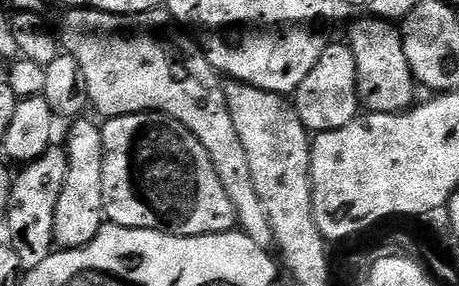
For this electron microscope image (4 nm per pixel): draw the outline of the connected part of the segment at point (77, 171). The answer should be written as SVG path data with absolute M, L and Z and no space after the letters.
M76 118L71 121L72 129L68 132L68 173L62 186L62 195L58 197L58 210L54 210L54 238L61 249L84 248L100 233L106 223L104 214L104 195L102 194L102 134L101 125L95 119Z

